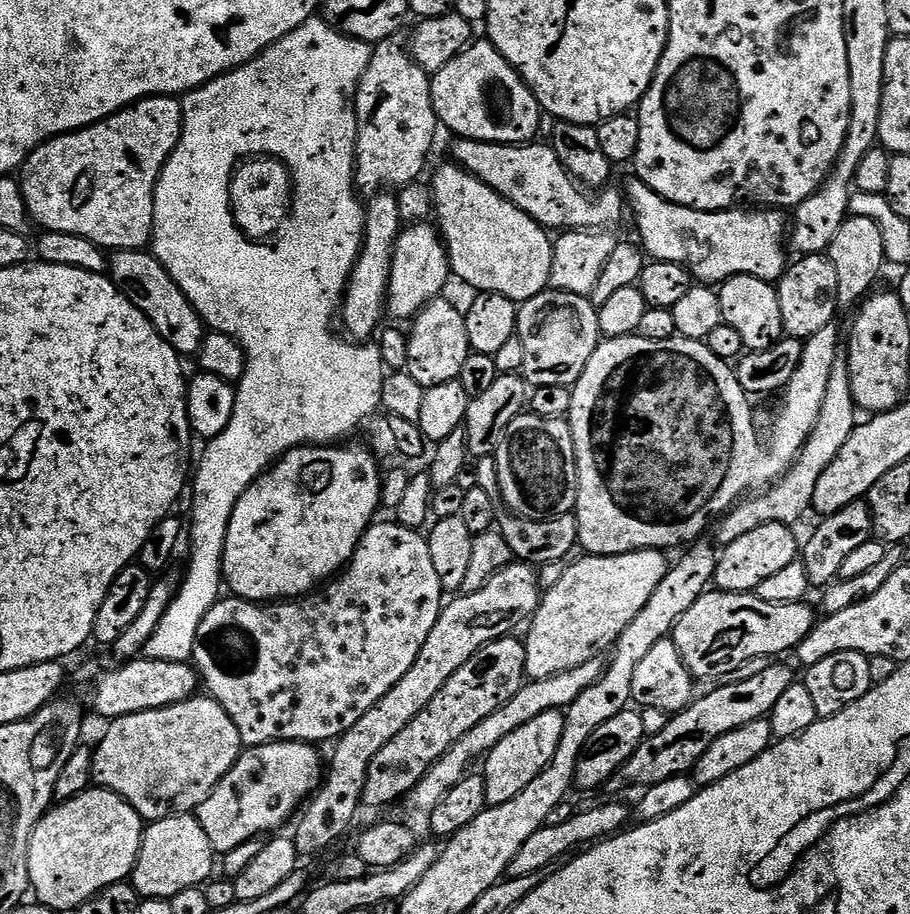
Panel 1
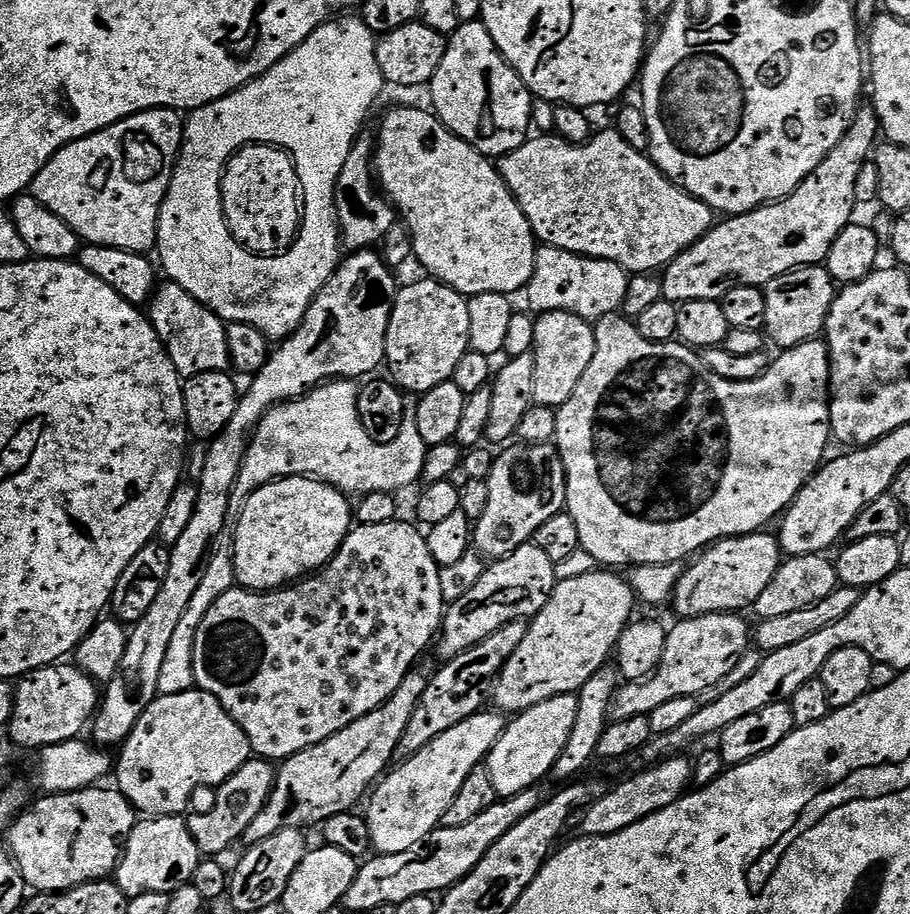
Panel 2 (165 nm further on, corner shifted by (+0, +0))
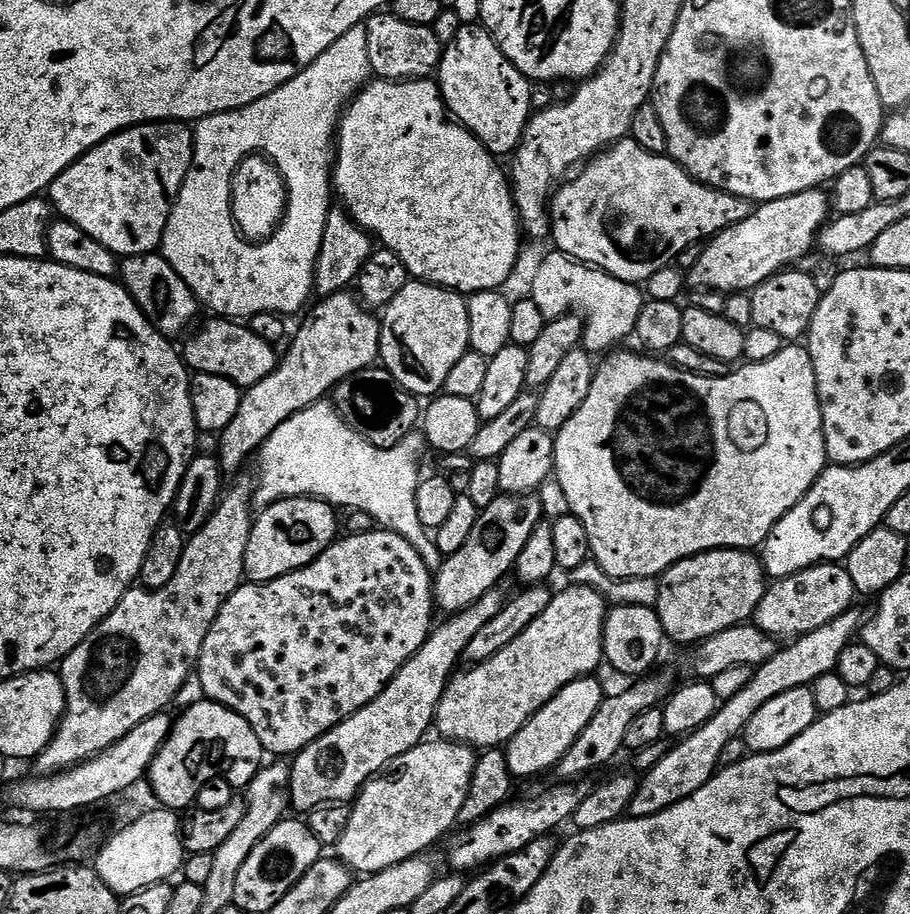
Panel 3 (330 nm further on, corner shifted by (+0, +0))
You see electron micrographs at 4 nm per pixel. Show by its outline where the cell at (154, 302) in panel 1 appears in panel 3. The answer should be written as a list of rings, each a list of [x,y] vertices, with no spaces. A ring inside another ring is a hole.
[[[227,318],[208,319],[212,320],[205,322],[204,329],[193,340],[183,341],[182,359],[193,373],[218,374],[218,378],[226,378],[241,390],[247,390],[276,369],[277,349],[270,342],[262,342],[247,323]]]

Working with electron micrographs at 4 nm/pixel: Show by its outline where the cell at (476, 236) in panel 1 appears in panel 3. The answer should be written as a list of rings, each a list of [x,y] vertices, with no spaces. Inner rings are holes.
[[[379,78],[373,79],[371,82],[364,85],[359,93],[348,101],[348,107],[345,108],[343,116],[340,118],[338,125],[338,143],[334,148],[334,192],[338,197],[339,203],[342,205],[345,212],[352,217],[352,221],[363,228],[365,232],[371,234],[383,247],[389,248],[394,254],[398,254],[398,258],[402,258],[402,266],[406,266],[409,277],[413,281],[423,282],[425,284],[437,284],[440,288],[449,288],[452,292],[459,292],[461,294],[471,294],[473,292],[495,292],[503,289],[504,283],[512,276],[512,271],[516,268],[516,263],[520,260],[520,236],[522,237],[522,225],[520,217],[516,211],[516,202],[512,198],[512,186],[509,177],[500,169],[501,161],[493,156],[483,142],[472,135],[463,124],[450,118],[450,113],[444,103],[444,98],[440,94],[439,83],[435,79],[429,78],[426,80],[382,80]]]

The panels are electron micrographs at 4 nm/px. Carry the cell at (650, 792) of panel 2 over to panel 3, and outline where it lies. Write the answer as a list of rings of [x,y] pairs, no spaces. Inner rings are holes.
[[[853,606],[838,614],[834,622],[826,622],[826,626],[818,626],[818,630],[810,634],[795,637],[791,642],[785,643],[788,645],[785,648],[783,645],[774,654],[774,658],[770,658],[770,662],[759,665],[746,686],[719,705],[710,722],[706,722],[697,732],[673,743],[668,753],[639,777],[627,815],[632,818],[653,816],[702,790],[702,786],[706,786],[706,782],[710,782],[721,767],[720,759],[726,742],[737,739],[750,718],[754,718],[754,714],[758,714],[758,710],[762,710],[762,706],[766,706],[770,698],[778,698],[778,694],[786,690],[807,688],[815,680],[822,678],[822,674],[836,671],[842,650],[846,650],[846,646],[857,639],[862,627],[862,616],[860,620],[858,608]]]

